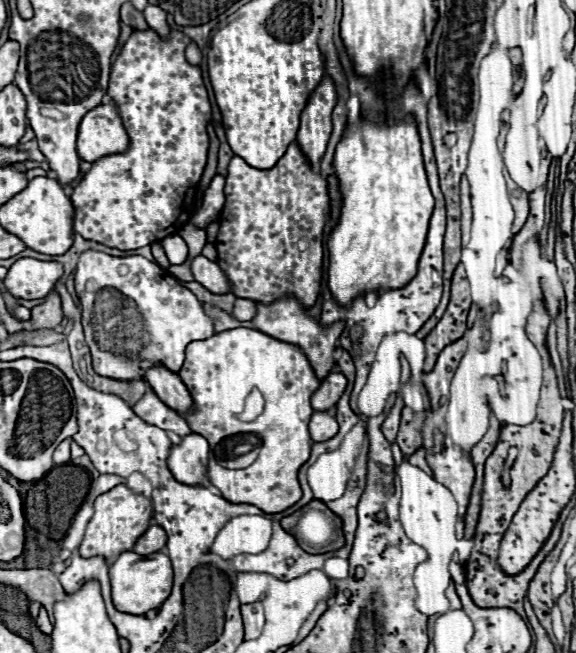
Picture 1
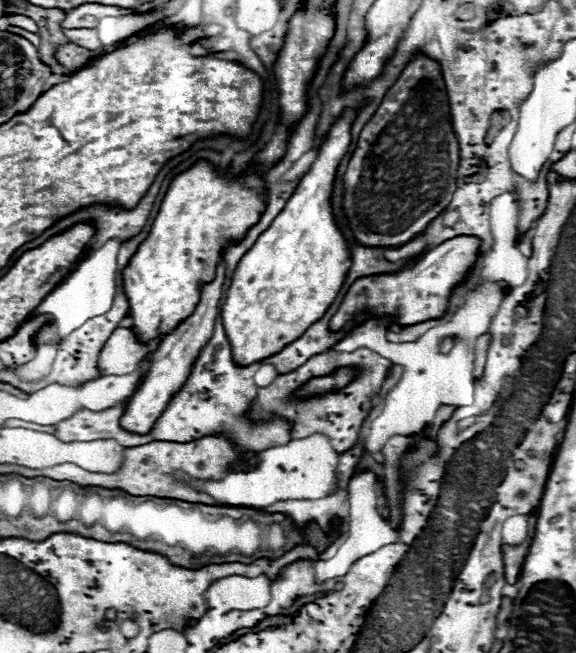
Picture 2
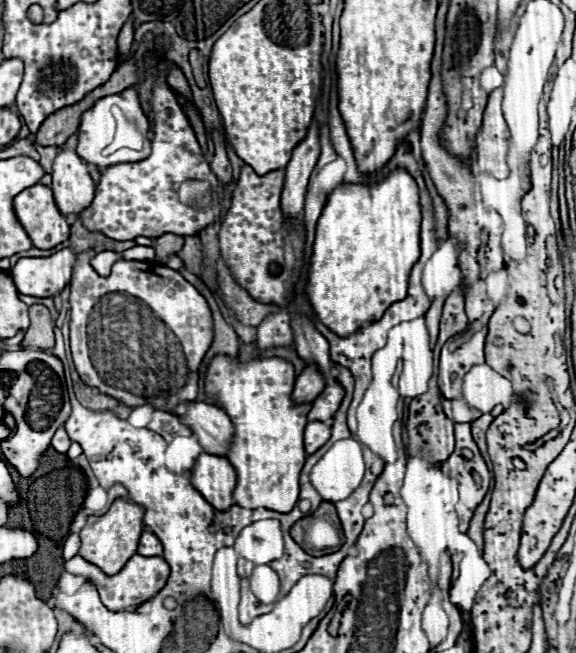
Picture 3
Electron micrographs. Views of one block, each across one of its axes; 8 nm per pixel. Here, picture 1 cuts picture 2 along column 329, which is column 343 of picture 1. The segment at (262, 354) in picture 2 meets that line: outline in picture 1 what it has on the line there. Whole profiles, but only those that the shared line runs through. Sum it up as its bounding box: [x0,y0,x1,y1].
[328,120,434,306]

